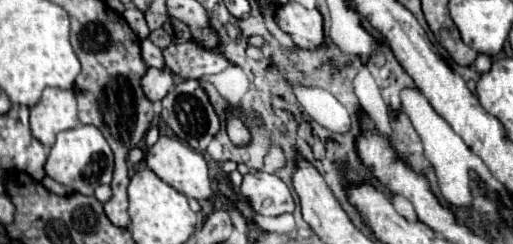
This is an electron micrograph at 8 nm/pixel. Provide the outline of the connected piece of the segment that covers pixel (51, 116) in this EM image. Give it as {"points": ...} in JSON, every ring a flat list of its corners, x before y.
{"points":[[48,87,40,101,30,107,30,129,32,135,44,145,52,147,60,131,74,129,78,125,78,109,74,91]]}

